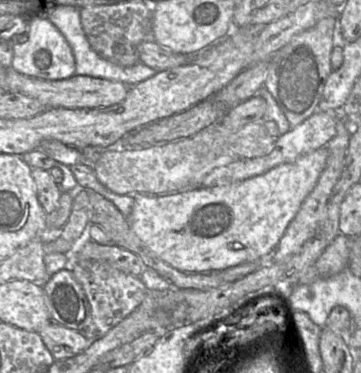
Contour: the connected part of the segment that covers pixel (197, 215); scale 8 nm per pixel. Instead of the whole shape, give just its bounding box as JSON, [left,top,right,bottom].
[127,146,328,272]

